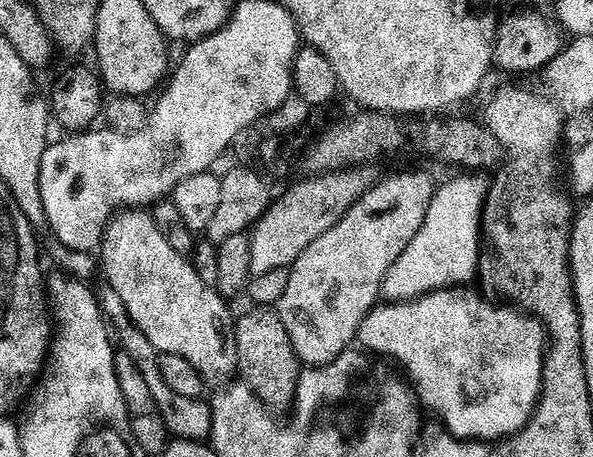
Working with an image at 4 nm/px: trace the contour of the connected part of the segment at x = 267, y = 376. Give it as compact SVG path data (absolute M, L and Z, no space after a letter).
M262 306L255 307L253 310L255 312L246 312L239 320L237 317L232 324L232 348L236 353L236 372L237 375L242 375L239 376L241 383L249 387L267 408L279 410L278 408L284 407L285 404L287 407L293 401L300 361L294 353L287 325L282 325L283 317L277 311L267 310Z

